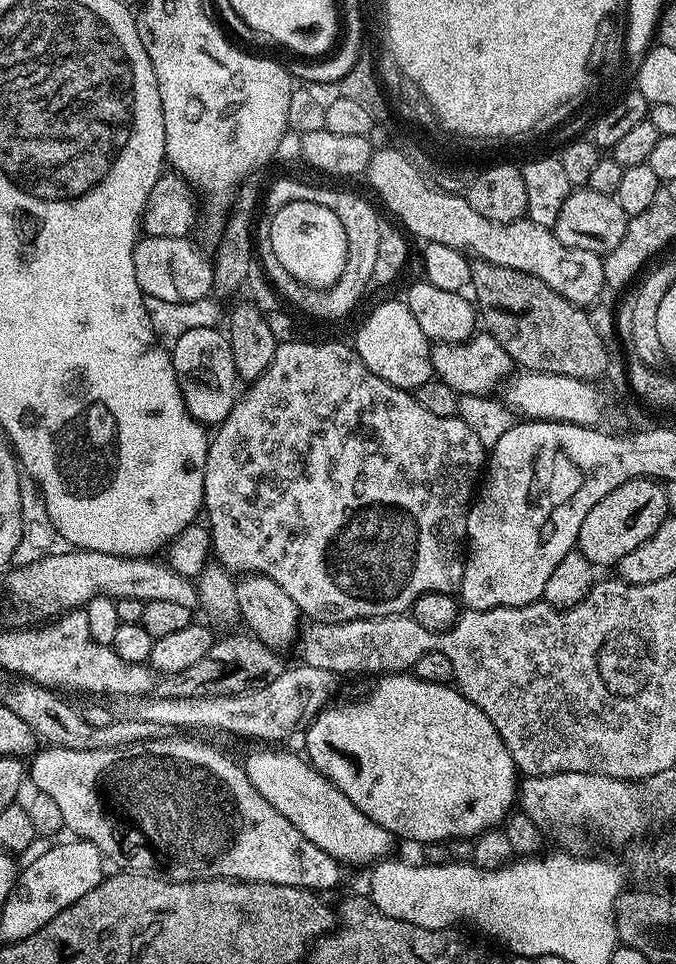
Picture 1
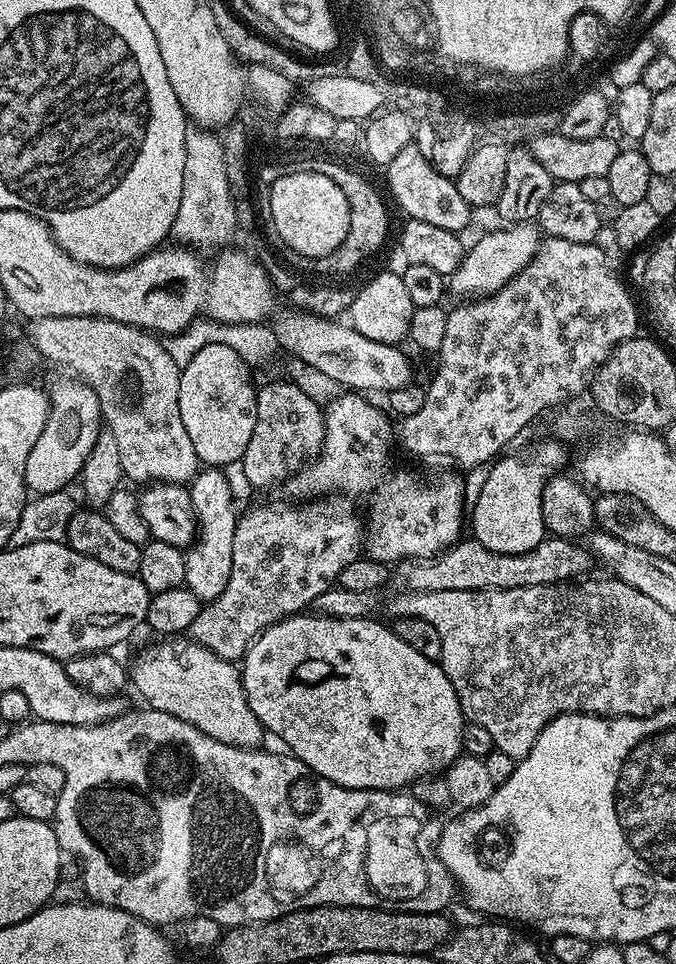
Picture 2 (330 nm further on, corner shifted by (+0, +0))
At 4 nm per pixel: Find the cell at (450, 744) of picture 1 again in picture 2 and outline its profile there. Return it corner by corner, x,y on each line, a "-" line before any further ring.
297,614
285,616
276,624
271,624
255,642
248,647
242,661
242,679
244,681
244,693
250,702
250,708
258,718
260,727
265,733
277,736
283,747
291,755
296,756
314,774
334,782
338,786
347,788
369,788
370,790
407,789
415,780
424,776
443,773
464,752
464,725
466,717
458,694
445,674
443,667
437,661
430,658
422,658
418,650
413,650
407,642
402,642
398,634
392,632
387,623
379,624
373,618
365,617
330,617
321,614

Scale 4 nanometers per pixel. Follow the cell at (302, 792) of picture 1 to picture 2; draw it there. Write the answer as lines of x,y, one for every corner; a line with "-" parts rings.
164,638
160,640
161,644
156,645
154,648
148,649
136,662
136,665
131,665
130,680
136,688
140,691
140,696
145,701
143,702
147,707
170,714
174,718
182,718
182,722
190,722
190,726
194,726
198,730
202,730
202,734
206,734
210,738
214,738
218,742
226,742
233,744
239,748
254,748
261,743
260,739
266,736
263,728
260,727
258,718
254,714
254,710
250,708
250,702
244,693
244,681
242,679
242,672
233,661
223,660
218,658
218,654
214,654
210,650
206,650
201,644
195,644
191,638

